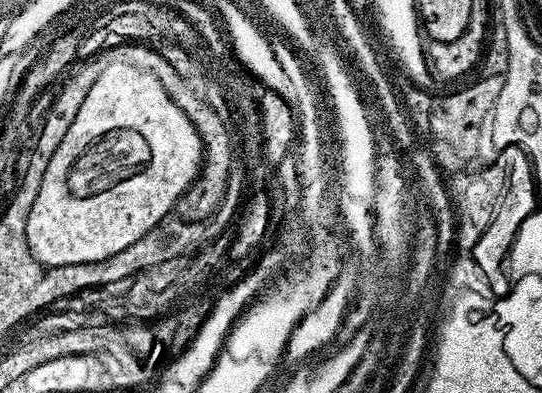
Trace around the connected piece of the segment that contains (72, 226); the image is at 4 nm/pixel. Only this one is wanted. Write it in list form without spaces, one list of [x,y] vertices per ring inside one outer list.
[[[109,64],[99,78],[95,78],[95,86],[91,86],[91,94],[87,94],[83,106],[79,106],[79,114],[75,114],[75,122],[71,122],[71,130],[67,130],[63,142],[59,142],[59,150],[51,154],[51,162],[47,162],[47,170],[43,174],[43,186],[39,186],[39,194],[35,198],[35,206],[31,206],[31,214],[27,218],[27,246],[35,259],[46,268],[58,268],[68,264],[94,264],[111,254],[119,254],[123,246],[131,246],[147,230],[151,230],[165,217],[174,211],[174,204],[198,177],[203,163],[203,149],[201,136],[197,132],[197,125],[193,124],[175,102],[159,86],[155,74],[147,74],[147,70],[139,70],[139,66]]]

